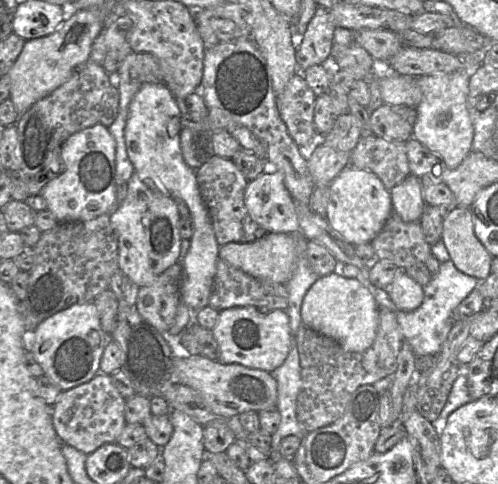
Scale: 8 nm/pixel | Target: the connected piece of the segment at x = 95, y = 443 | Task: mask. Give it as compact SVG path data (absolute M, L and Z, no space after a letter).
M99 372L89 382L62 392L52 407L53 425L63 444L89 455L105 444L117 443L126 425L125 403L111 376Z

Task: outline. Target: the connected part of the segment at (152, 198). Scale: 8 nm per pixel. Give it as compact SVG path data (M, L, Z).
M137 172L128 181L128 193L124 201L109 214L116 231L119 270L139 287L151 285L168 267L179 261L182 238L178 222L180 213L173 197L152 191L138 177Z

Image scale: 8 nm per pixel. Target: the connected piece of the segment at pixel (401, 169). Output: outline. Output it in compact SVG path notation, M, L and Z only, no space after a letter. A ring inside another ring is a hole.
M373 134L361 136L350 152L349 165L375 174L389 191L411 174L406 142L385 140Z

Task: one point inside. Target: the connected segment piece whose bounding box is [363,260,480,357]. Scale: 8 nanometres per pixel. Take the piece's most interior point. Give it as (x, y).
(426, 328)

